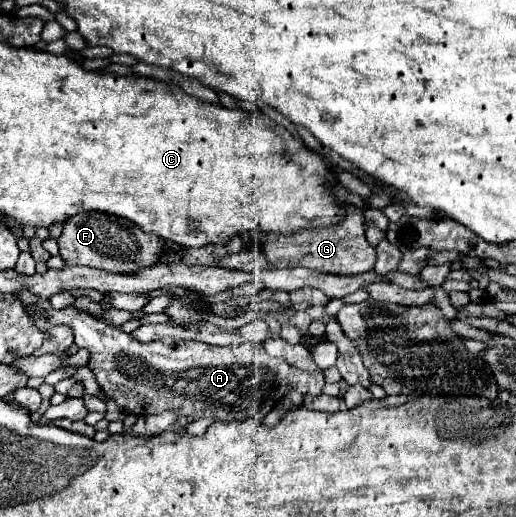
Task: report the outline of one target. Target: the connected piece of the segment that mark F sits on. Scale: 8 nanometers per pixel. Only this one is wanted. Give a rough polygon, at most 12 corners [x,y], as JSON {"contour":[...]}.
{"contour":[[115,214],[65,220],[69,264],[133,272],[157,262],[161,238]]}

